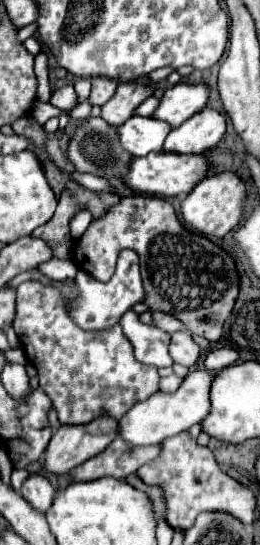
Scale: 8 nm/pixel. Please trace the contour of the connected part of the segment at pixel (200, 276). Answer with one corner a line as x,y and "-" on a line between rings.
146,195
122,197
120,203
114,205
102,219
92,221
86,233
82,235
82,239
76,241
74,261
78,269
88,271
90,275
94,275
94,279
106,283
114,275
118,251
122,249
134,249
140,255
140,271
142,271
142,281
144,281
144,291
146,291
144,303
148,303
152,311
164,311
164,313
174,315
176,319
184,323
184,327
190,333
202,335
208,341
220,339
222,327
226,319
230,317
234,303
240,295
240,275
230,253
226,253
220,245
212,243
204,235
188,231
180,223
172,203
160,197
146,197

